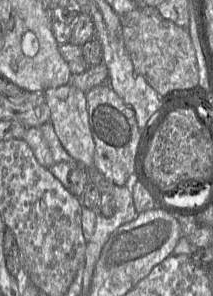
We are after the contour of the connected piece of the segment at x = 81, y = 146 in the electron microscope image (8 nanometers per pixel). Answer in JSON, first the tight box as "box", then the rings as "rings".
{"box":[43,84,95,169],"rings":[[[66,84],[43,92],[50,109],[50,122],[67,153],[84,169],[93,169],[95,144],[90,132],[85,93]]]}

